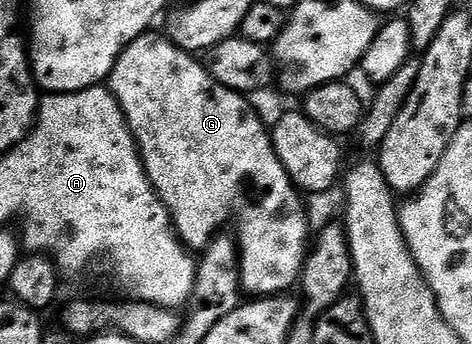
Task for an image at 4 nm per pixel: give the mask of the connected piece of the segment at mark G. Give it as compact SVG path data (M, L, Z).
M145 33L139 35L133 43L126 45L126 49L118 57L118 61L114 65L112 74L108 76L106 83L110 88L112 95L118 101L118 105L124 114L124 122L132 131L132 135L136 139L136 146L140 148L140 159L144 162L144 171L148 175L148 182L152 184L156 190L156 195L168 211L168 215L172 219L172 225L176 229L176 235L185 247L193 252L199 253L208 246L211 239L218 234L232 218L236 215L236 228L234 234L236 242L240 245L240 285L245 292L249 291L252 297L280 297L291 287L295 288L300 281L300 273L304 269L304 257L310 247L310 231L308 235L308 215L304 212L304 203L301 192L297 191L295 185L290 181L290 177L286 173L286 169L282 165L282 161L278 161L278 153L272 144L272 136L269 128L259 119L259 115L255 113L251 107L249 100L245 98L241 92L232 91L226 85L222 85L218 81L214 81L214 77L210 77L210 73L205 69L203 62L195 54L183 51L181 47L172 44L172 40L163 34L152 35L153 33Z

